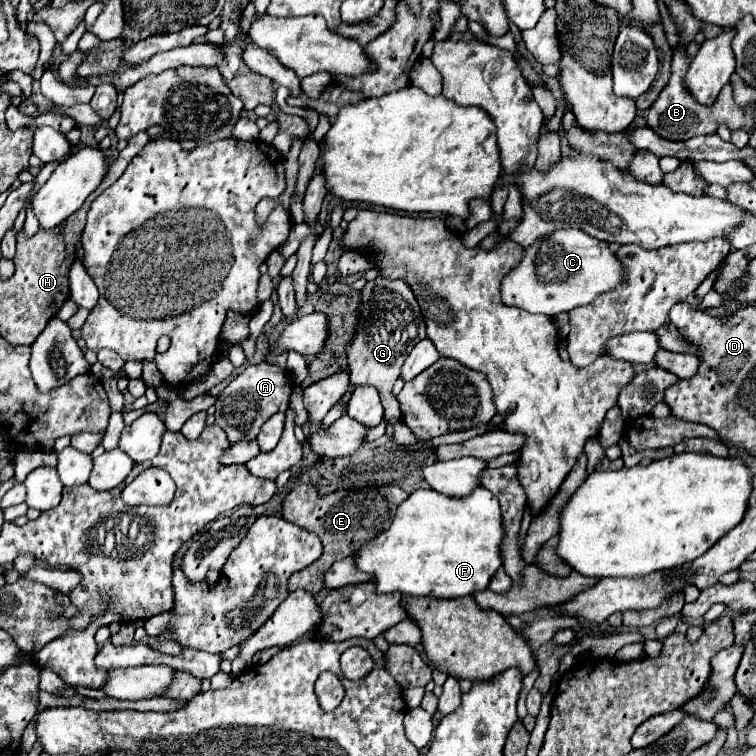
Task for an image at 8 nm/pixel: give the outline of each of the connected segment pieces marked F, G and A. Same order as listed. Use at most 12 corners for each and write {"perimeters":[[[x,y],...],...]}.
{"perimeters":[[[484,460],[422,470],[354,552],[376,594],[460,598],[502,566]],[[404,280],[360,290],[346,348],[350,382],[380,392],[400,420],[392,386],[426,322]],[[276,364],[238,374],[216,400],[230,442],[286,412],[294,382]]]}

